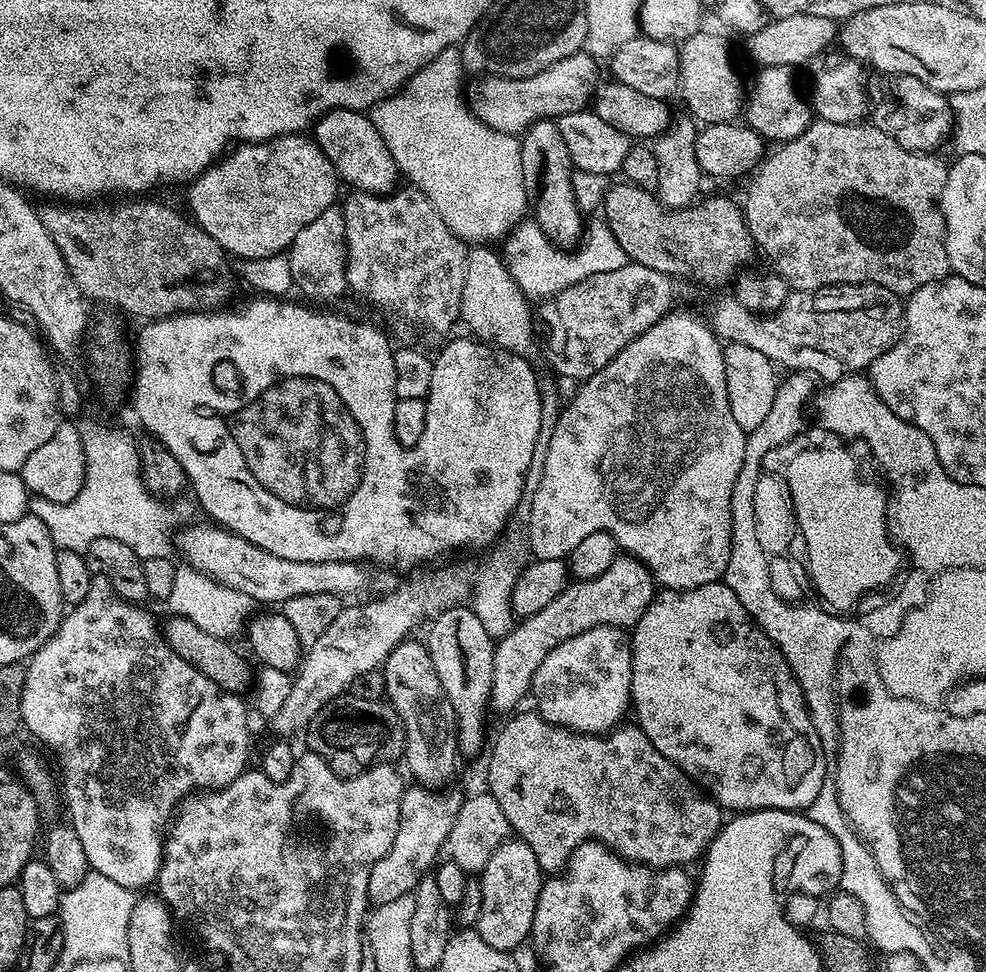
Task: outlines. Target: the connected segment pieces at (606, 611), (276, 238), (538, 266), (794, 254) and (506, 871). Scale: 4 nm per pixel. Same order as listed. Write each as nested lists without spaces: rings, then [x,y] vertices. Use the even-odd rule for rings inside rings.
[[[627,554],[617,555],[617,558],[606,570],[602,570],[602,574],[598,574],[589,580],[576,580],[569,583],[562,594],[558,594],[558,598],[554,598],[554,602],[550,602],[550,606],[542,606],[542,610],[538,610],[538,614],[523,617],[513,627],[511,632],[501,637],[495,645],[495,652],[492,658],[492,699],[491,707],[496,708],[500,712],[511,713],[513,710],[521,707],[520,699],[529,695],[532,687],[532,679],[534,678],[534,670],[538,670],[538,666],[542,662],[542,658],[546,658],[546,654],[556,644],[560,644],[566,638],[577,636],[579,632],[585,632],[591,628],[597,628],[600,624],[609,624],[615,628],[631,629],[642,618],[642,614],[652,605],[654,597],[657,595],[658,585],[651,572],[648,571],[648,565],[643,564],[634,556]]]
[[[293,134],[277,136],[271,142],[241,143],[232,157],[229,155],[221,159],[187,185],[187,211],[191,219],[206,234],[210,234],[210,238],[214,238],[229,257],[240,256],[239,259],[245,261],[279,256],[306,226],[310,226],[310,222],[314,222],[314,218],[318,218],[318,214],[322,214],[322,210],[337,203],[336,167],[329,162],[315,139],[308,137],[307,140],[306,137],[304,134]]]
[[[603,219],[589,223],[586,240],[583,241],[573,253],[560,250],[559,245],[545,235],[540,225],[532,220],[524,220],[513,228],[505,237],[502,249],[502,258],[513,276],[517,286],[526,295],[527,299],[551,298],[562,289],[578,284],[596,274],[610,273],[612,270],[621,269],[628,263],[628,256],[622,250],[618,240],[608,228]]]
[[[819,118],[813,119],[808,129],[802,134],[783,141],[777,147],[780,149],[773,156],[771,153],[751,177],[753,180],[748,188],[748,201],[743,201],[742,207],[744,219],[748,221],[748,228],[752,231],[752,237],[761,249],[776,248],[776,264],[781,272],[779,275],[783,277],[786,284],[786,279],[788,279],[790,287],[797,288],[805,294],[811,294],[818,288],[841,284],[877,284],[895,292],[901,298],[907,298],[922,286],[936,284],[949,275],[950,258],[946,254],[946,222],[940,209],[940,199],[942,190],[946,186],[949,165],[943,164],[938,158],[939,155],[931,152],[911,152],[898,146],[898,142],[883,127],[875,128],[874,125],[868,123],[839,124]]]
[[[510,838],[498,850],[494,850],[494,858],[486,862],[484,871],[479,873],[482,890],[482,910],[478,914],[478,922],[474,926],[476,935],[492,946],[494,950],[515,953],[520,943],[529,939],[536,899],[540,893],[542,873],[538,866],[538,858],[530,846],[519,838]]]

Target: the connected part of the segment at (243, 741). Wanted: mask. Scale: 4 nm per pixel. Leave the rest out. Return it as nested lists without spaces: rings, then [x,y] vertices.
[[[93,579],[90,594],[86,594],[86,598],[82,598],[82,602],[69,612],[72,613],[69,616],[67,613],[61,619],[56,632],[37,652],[32,653],[27,661],[26,686],[22,686],[22,724],[38,739],[60,752],[60,758],[64,762],[64,796],[68,799],[69,810],[72,811],[70,826],[82,841],[82,850],[86,850],[89,869],[110,878],[110,882],[118,882],[118,886],[139,890],[159,877],[160,863],[164,861],[166,833],[177,809],[197,790],[225,788],[245,771],[247,764],[244,763],[248,760],[248,712],[240,698],[224,691],[213,680],[206,678],[206,674],[202,674],[194,666],[190,666],[190,662],[179,657],[164,639],[161,625],[158,622],[156,625],[155,618],[144,606],[132,604],[114,594],[110,582]]]

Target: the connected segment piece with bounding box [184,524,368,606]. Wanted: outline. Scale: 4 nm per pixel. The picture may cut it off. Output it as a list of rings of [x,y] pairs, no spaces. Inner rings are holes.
[[[204,524],[201,528],[192,528],[184,536],[184,556],[186,559],[187,567],[192,568],[196,572],[202,572],[205,576],[211,578],[211,580],[216,580],[220,584],[224,584],[227,588],[236,588],[239,592],[246,594],[251,597],[254,602],[260,602],[262,600],[264,603],[268,604],[266,606],[280,606],[283,605],[284,601],[289,600],[290,598],[297,597],[298,594],[334,594],[335,596],[341,598],[347,598],[351,592],[356,592],[359,588],[364,588],[368,584],[368,572],[363,563],[354,561],[354,560],[343,560],[342,562],[294,562],[293,560],[287,560],[286,558],[278,558],[274,554],[270,554],[266,550],[262,550],[258,546],[254,546],[249,542],[249,540],[244,540],[242,537],[236,535],[234,532],[227,531],[219,526],[211,526]]]

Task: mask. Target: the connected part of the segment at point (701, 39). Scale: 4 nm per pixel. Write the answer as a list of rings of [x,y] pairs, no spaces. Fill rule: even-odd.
[[[698,30],[693,36],[679,45],[680,54],[680,87],[678,89],[679,99],[684,99],[684,104],[693,112],[691,115],[697,121],[709,124],[727,124],[735,121],[736,116],[741,115],[742,105],[746,100],[746,91],[740,85],[740,76],[736,73],[736,64],[732,61],[732,48],[728,45],[728,40],[724,36],[719,36],[716,32],[704,32]]]

